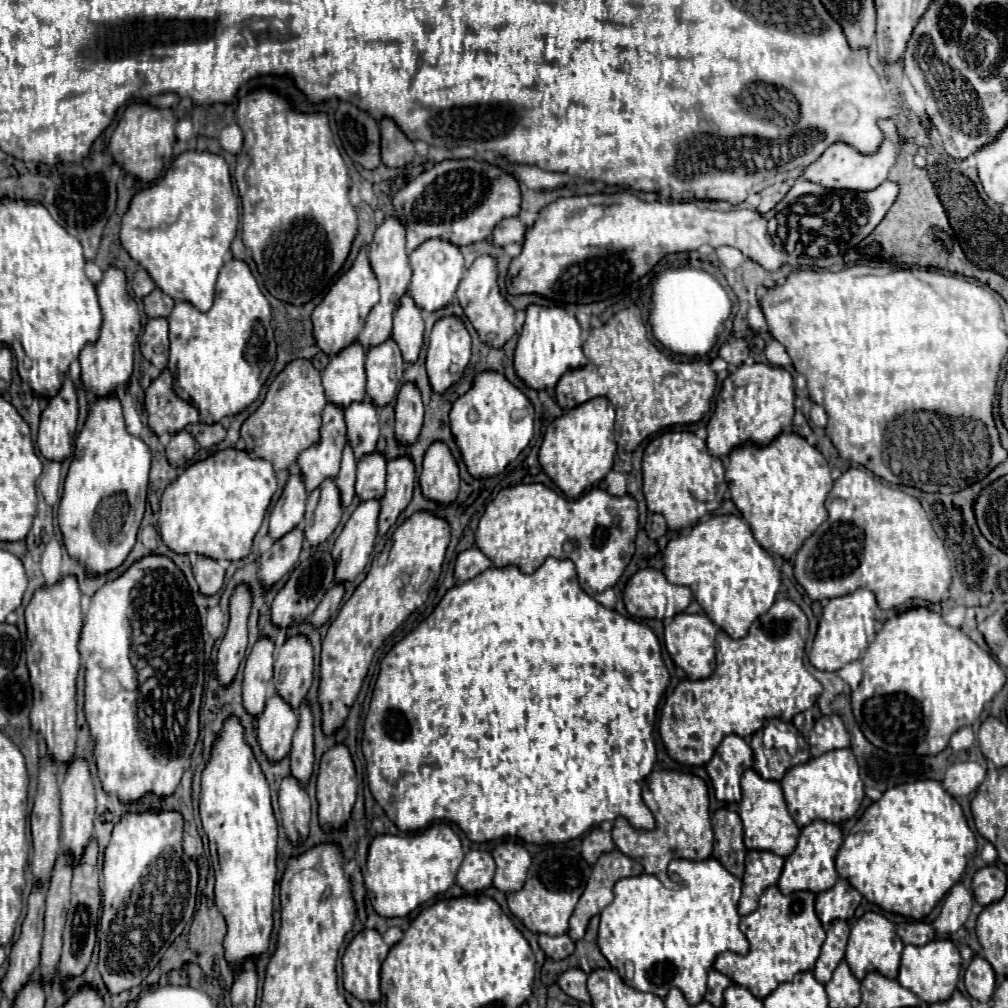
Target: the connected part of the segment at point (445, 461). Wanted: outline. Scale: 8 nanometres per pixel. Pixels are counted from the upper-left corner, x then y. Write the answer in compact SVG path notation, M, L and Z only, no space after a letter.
M435 442L425 454L423 472L419 476L421 492L427 500L437 504L451 504L459 490L459 468L447 444Z

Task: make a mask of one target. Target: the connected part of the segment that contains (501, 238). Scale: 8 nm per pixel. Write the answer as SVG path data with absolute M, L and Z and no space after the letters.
M517 216L513 218L507 218L507 220L501 220L491 236L487 238L489 242L493 242L495 246L507 246L507 244L513 244L513 242L523 242L523 234L525 234L525 226L517 220Z

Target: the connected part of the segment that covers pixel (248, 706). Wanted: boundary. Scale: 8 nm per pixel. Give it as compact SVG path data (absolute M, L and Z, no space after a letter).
M261 638L245 664L243 672L243 708L253 716L259 718L267 704L267 690L271 688L273 680L273 642L269 638Z

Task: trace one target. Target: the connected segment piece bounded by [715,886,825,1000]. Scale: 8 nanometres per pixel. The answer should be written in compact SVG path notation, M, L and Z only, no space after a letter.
M769 886L759 898L759 908L741 918L741 932L751 944L749 954L719 954L715 970L725 974L733 984L747 988L755 998L765 1000L779 984L791 982L797 972L815 968L825 930L819 924L813 904L813 892L793 892L791 896L783 896L777 886Z

